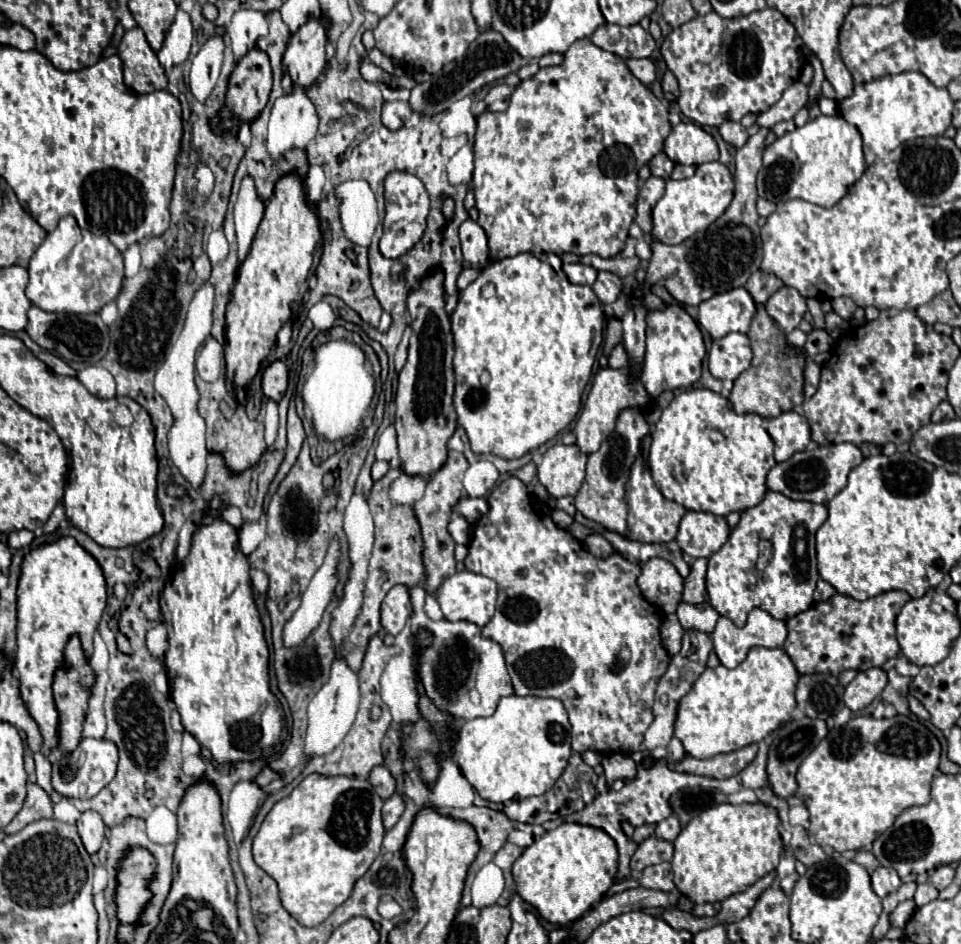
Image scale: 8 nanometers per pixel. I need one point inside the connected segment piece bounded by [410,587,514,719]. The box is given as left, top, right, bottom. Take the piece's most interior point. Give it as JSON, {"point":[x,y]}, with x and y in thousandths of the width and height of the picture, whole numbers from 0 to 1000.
{"point":[483,714]}

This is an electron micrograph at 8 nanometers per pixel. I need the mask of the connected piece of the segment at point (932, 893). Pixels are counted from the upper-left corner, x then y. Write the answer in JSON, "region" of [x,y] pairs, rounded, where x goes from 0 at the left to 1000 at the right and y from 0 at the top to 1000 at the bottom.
{"region":[[[959,935],[959,938],[955,938],[955,942],[953,942],[951,954],[953,954],[955,961],[959,961],[959,959],[972,954],[974,950],[976,950],[976,942],[974,942],[972,938],[968,938],[968,935]]]}

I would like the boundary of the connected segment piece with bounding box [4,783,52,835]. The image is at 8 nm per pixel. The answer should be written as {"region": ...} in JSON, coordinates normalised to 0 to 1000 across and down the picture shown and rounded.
{"region":[[[29,829],[27,849],[25,849],[23,857],[19,859],[19,863],[4,876],[4,882],[6,885],[19,882],[29,872],[33,872],[37,868],[46,868],[46,865],[54,865],[54,849],[44,834],[40,834],[37,829]]]}

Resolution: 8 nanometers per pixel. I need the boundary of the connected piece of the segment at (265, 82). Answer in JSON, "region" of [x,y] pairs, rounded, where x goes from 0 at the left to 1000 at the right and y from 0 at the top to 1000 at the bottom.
{"region":[[[262,52],[256,60],[252,60],[246,67],[246,73],[241,75],[241,79],[237,84],[237,99],[235,99],[233,111],[229,113],[225,124],[219,126],[221,139],[225,143],[246,141],[254,130],[260,132],[262,128],[266,128],[271,118],[279,109],[281,94],[283,94],[283,75],[281,75],[281,69],[279,69],[279,60],[275,60],[275,56],[271,56],[271,52]]]}

